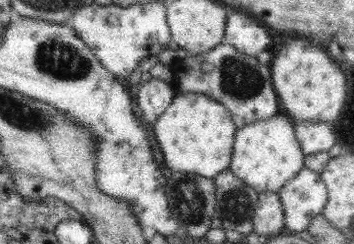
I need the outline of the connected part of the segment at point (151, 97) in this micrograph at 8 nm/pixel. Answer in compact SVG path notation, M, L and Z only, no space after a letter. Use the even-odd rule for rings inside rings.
M153 77L147 85L139 86L137 95L138 107L142 109L141 118L146 123L155 123L172 103L175 90L170 83Z

